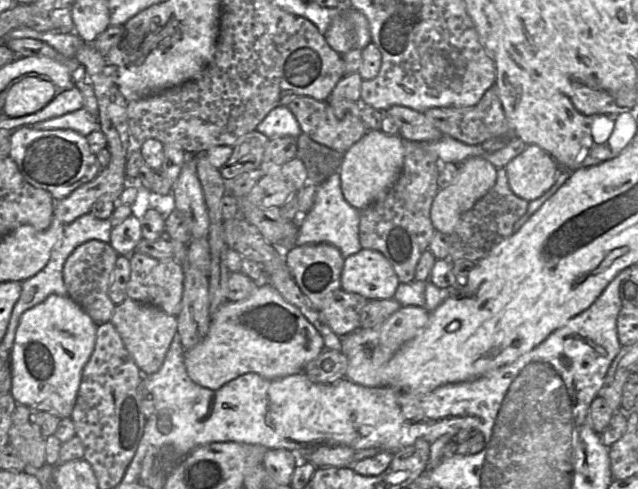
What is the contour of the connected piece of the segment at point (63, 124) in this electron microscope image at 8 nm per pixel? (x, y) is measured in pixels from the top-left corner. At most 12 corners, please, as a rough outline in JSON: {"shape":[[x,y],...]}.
{"shape":[[82,108],[27,127],[69,129],[86,137],[98,119]]}

